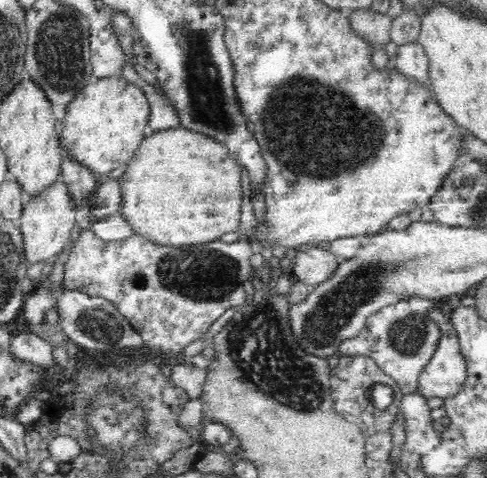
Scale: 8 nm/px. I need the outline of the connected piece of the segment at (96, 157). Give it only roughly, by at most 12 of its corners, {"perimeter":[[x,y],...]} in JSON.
{"perimeter":[[122,75],[68,105],[62,150],[101,178],[150,132],[150,100]]}

